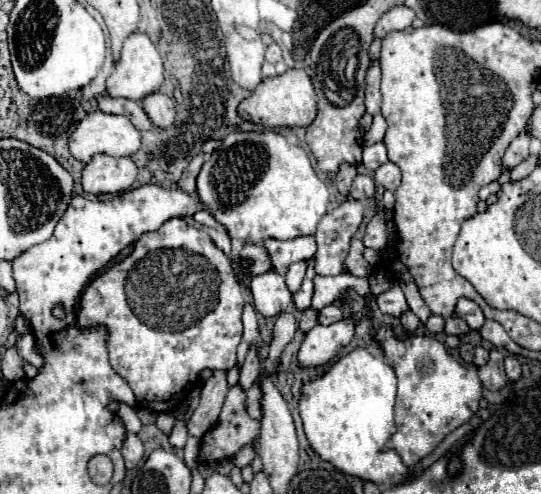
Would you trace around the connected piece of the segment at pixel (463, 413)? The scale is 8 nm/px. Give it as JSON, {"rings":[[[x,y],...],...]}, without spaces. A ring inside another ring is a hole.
{"rings":[[[380,326],[376,342],[382,346],[384,356],[390,360],[398,378],[398,398],[394,408],[396,434],[388,442],[388,450],[396,450],[402,462],[412,468],[458,426],[468,422],[478,412],[482,398],[482,382],[476,366],[460,364],[446,350],[442,342],[432,336],[396,338],[392,326]]]}

